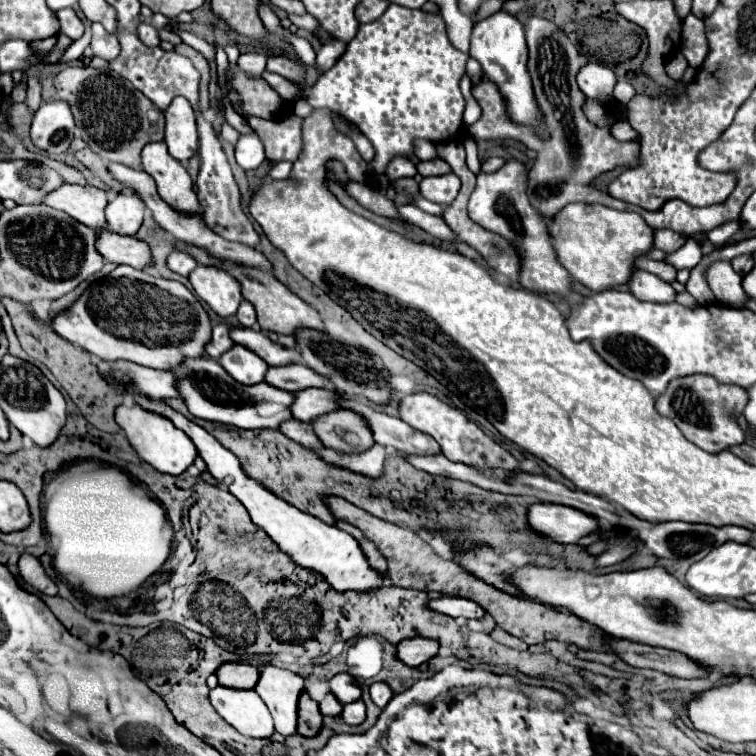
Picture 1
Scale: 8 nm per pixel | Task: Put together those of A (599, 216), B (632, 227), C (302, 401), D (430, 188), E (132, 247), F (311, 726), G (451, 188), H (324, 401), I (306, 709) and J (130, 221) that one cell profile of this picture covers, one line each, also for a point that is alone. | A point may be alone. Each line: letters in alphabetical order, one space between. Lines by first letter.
A B
C H
D G
E
F I
J

